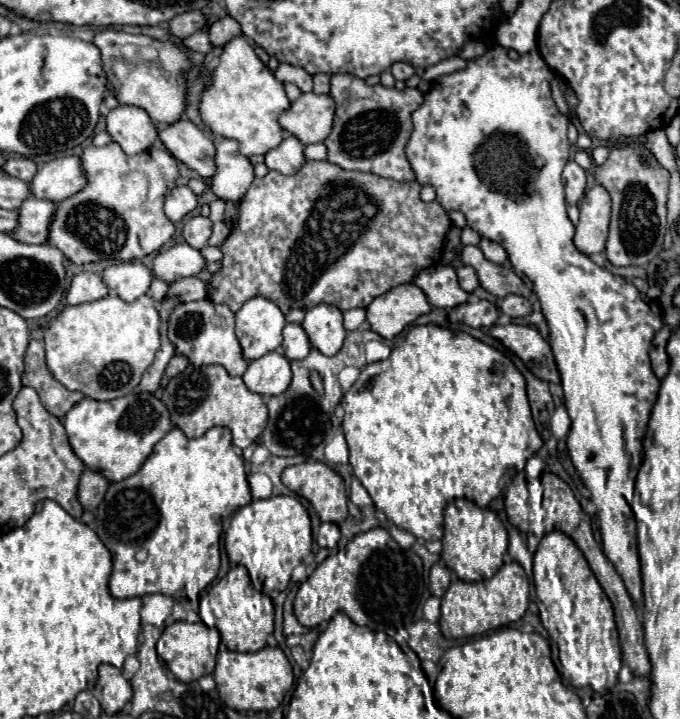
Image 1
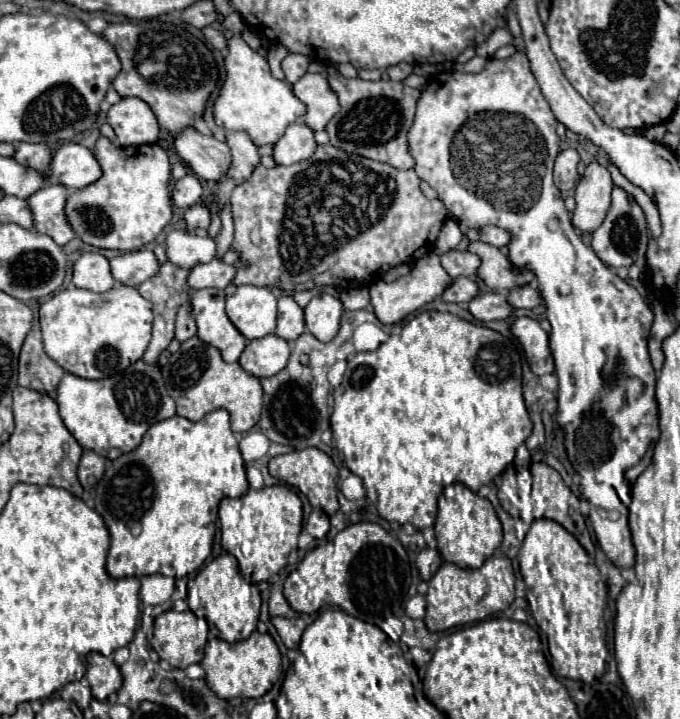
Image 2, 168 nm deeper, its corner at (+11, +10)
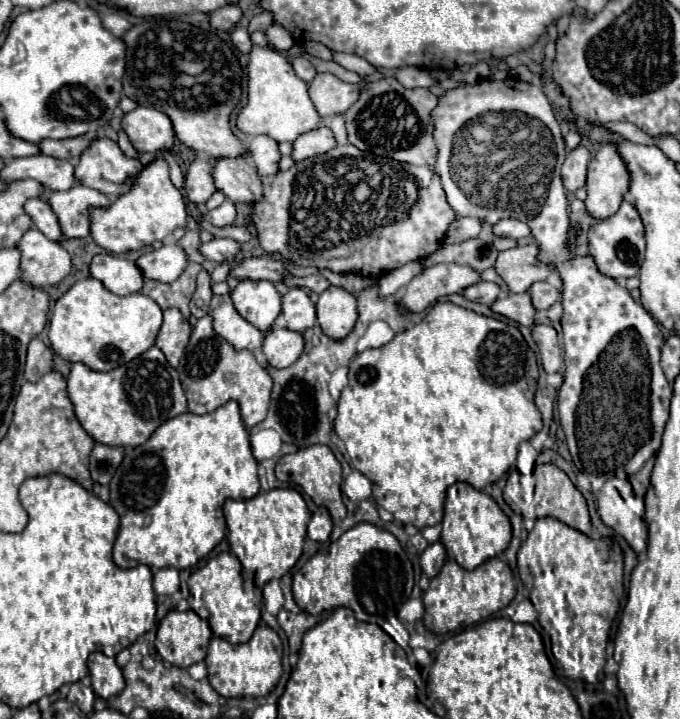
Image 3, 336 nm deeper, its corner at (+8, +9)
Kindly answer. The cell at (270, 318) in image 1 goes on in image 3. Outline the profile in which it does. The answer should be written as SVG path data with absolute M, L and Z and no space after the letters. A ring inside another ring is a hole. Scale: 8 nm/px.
M240 280L230 296L238 314L260 332L266 332L280 314L280 294L268 280Z

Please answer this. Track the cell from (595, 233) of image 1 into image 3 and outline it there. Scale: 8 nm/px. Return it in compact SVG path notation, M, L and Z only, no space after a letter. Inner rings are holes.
M602 144L588 164L586 212L596 218L610 218L620 208L630 176L614 144Z

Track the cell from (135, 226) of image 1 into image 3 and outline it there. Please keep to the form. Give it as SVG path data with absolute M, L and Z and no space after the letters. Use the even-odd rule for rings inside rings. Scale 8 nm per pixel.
M164 158L146 164L136 176L132 176L130 192L112 200L110 206L90 208L90 236L98 246L112 254L150 246L178 226L186 226L186 204L180 190L176 190L168 178L168 162Z

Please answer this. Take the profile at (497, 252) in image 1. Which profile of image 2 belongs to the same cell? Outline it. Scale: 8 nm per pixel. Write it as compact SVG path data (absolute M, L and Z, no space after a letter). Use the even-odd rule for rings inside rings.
M487 225L487 227L483 227L481 231L481 241L485 241L485 243L489 243L489 245L495 245L495 247L505 247L509 241L511 241L511 235L509 235L509 231L507 229L501 229L501 227L497 227L497 225Z

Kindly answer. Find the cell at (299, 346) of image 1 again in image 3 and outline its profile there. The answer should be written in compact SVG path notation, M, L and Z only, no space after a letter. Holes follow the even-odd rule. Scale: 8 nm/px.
M290 288L288 294L282 296L282 314L286 328L294 332L304 332L316 324L314 304L302 288Z

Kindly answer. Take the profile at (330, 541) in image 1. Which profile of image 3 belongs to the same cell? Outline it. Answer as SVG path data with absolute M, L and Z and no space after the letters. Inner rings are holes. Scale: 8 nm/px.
M318 508L312 514L312 520L308 524L308 538L314 542L326 542L332 532L332 520L326 508Z

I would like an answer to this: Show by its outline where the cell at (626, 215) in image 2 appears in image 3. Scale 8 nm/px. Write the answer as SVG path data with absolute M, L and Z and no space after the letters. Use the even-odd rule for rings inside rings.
M624 200L614 216L606 220L598 220L588 232L588 242L590 242L588 254L594 256L596 266L602 274L610 278L630 278L638 274L644 260L646 240L644 240L644 224L640 220L640 214L630 202Z

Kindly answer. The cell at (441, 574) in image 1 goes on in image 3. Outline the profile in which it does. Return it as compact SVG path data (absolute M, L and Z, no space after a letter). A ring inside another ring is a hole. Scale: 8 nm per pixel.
M434 542L434 544L430 544L430 546L422 552L422 556L420 556L420 566L422 566L422 570L424 570L424 574L426 574L428 578L434 578L434 576L440 572L444 560L446 560L446 550L444 550L444 546L442 546L440 542Z

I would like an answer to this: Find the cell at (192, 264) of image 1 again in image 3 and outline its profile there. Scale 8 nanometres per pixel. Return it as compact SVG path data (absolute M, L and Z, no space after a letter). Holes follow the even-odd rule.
M214 238L214 240L206 242L206 244L200 244L198 250L206 260L222 262L222 260L234 258L236 252L240 252L240 244L230 240L230 238Z

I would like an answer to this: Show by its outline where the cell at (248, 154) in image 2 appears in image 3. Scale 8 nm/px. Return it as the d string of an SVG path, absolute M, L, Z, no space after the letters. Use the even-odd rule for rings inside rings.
M252 136L246 140L246 150L258 170L258 176L270 176L278 170L278 144L268 136Z

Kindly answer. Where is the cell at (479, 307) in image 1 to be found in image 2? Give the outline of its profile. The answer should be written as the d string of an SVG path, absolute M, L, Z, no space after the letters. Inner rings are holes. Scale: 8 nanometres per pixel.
M483 293L469 301L469 311L479 321L493 321L493 319L509 319L511 305L507 301L507 293Z

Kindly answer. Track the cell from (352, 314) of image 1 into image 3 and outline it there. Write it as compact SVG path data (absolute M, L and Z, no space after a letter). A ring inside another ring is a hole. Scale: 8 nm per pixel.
M414 260L414 262L408 262L396 270L392 270L390 274L386 274L382 278L382 286L378 290L378 296L380 298L386 298L390 294L396 294L398 290L402 290L416 274L420 274L424 268L424 264L420 260Z

